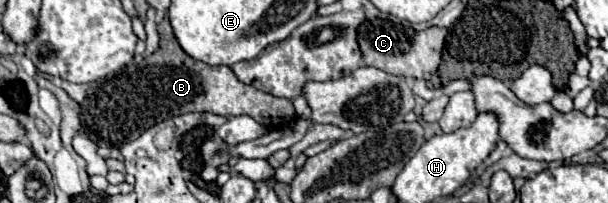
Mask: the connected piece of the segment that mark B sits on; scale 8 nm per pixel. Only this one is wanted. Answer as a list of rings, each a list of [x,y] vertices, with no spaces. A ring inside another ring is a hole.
[[[167,17],[157,25],[157,31],[161,41],[153,55],[139,63],[131,63],[123,73],[89,87],[87,97],[81,103],[81,123],[91,141],[119,147],[127,141],[135,141],[149,127],[189,111],[207,111],[227,117],[249,115],[269,129],[287,127],[295,119],[295,109],[289,99],[279,99],[241,83],[231,67],[211,67],[189,57],[177,45]]]

